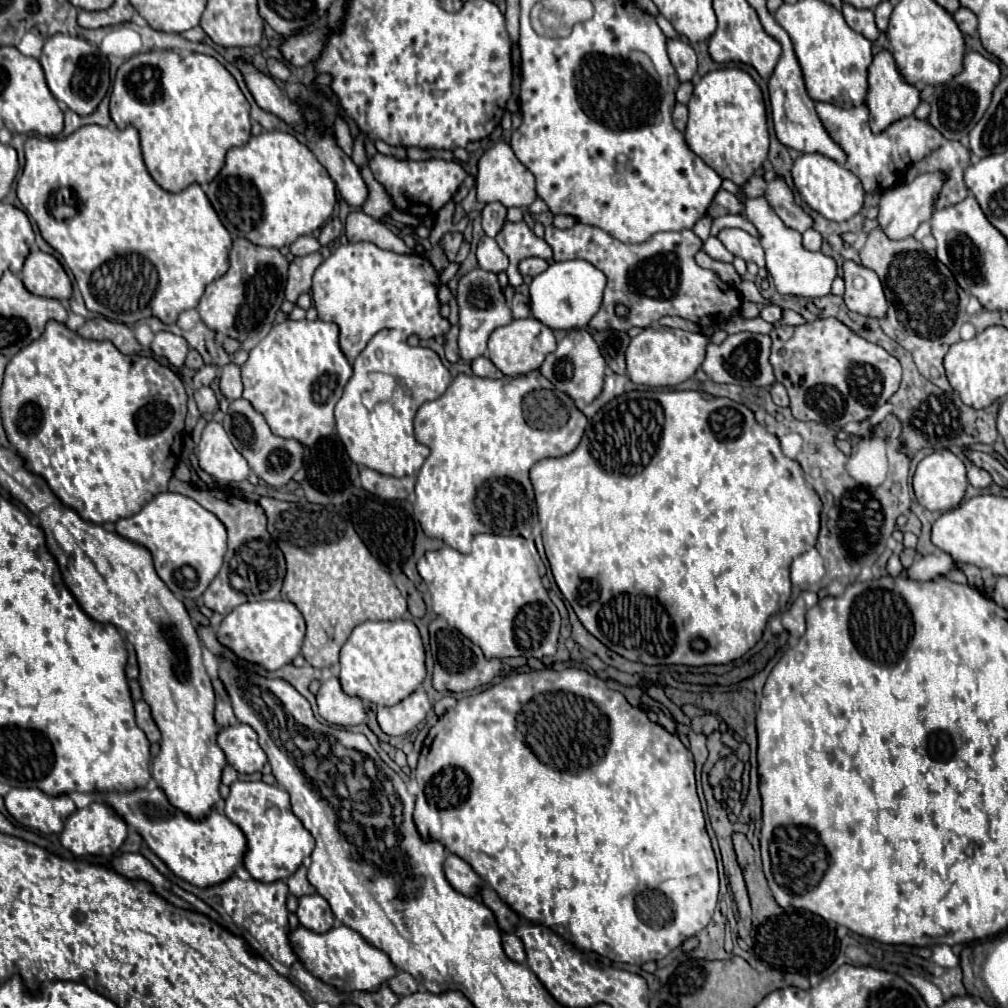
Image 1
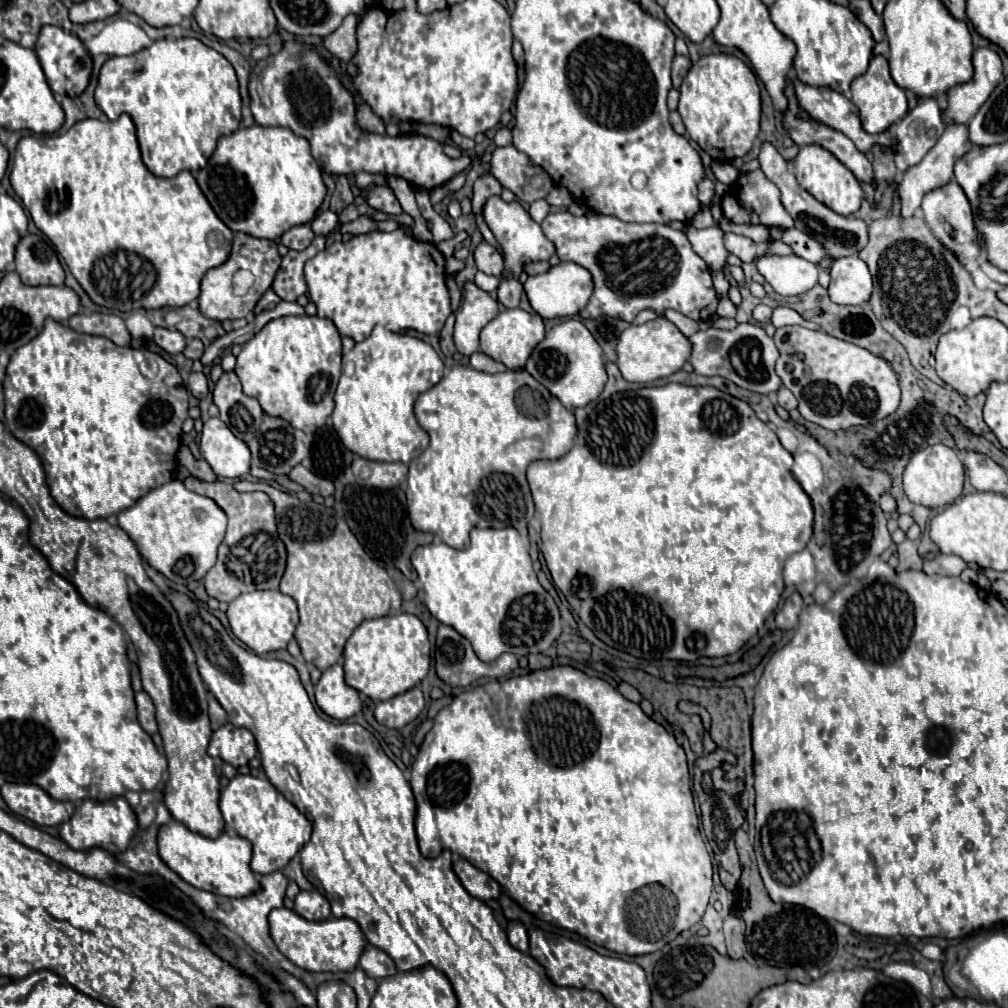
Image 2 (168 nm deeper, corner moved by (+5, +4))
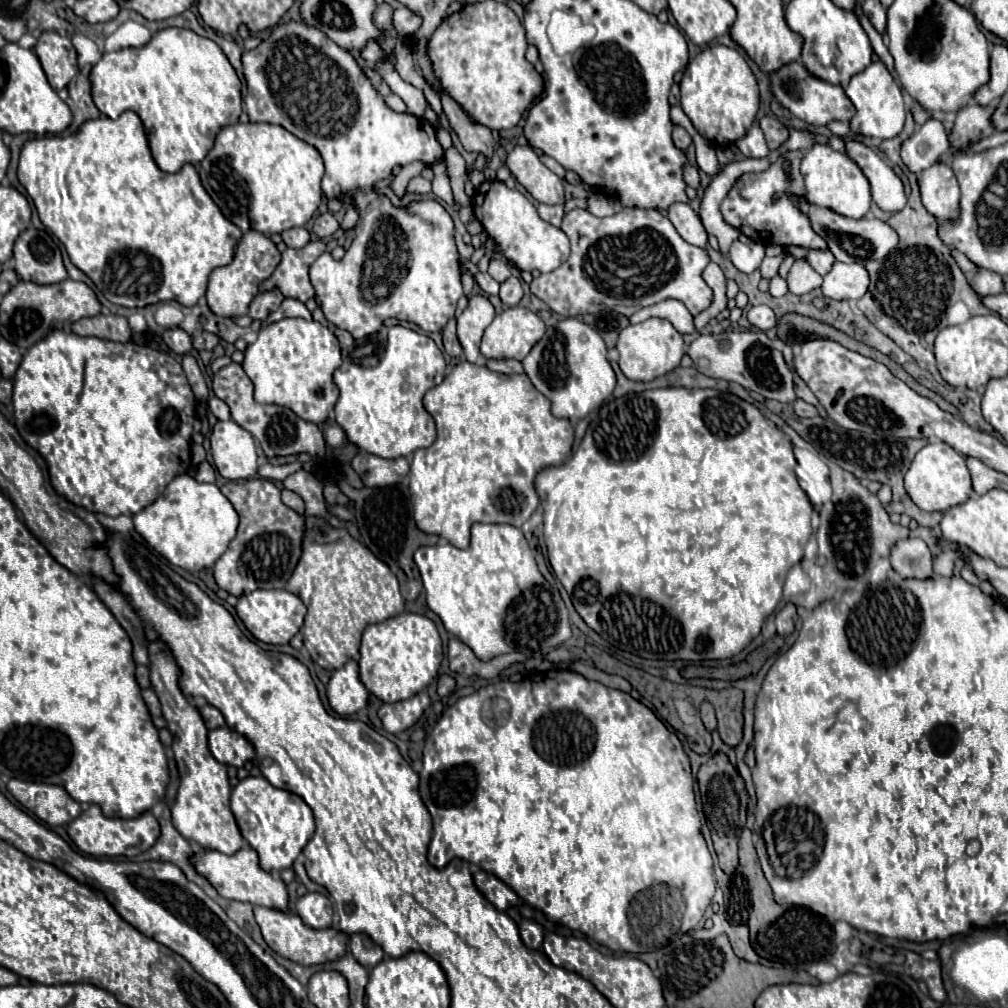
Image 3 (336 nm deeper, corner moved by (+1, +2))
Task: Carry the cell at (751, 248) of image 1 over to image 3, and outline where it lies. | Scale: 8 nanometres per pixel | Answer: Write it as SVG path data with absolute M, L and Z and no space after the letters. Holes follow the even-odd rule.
M734 241L730 247L730 261L744 273L752 273L760 267L762 259L764 259L764 245L760 243L742 243L742 241Z

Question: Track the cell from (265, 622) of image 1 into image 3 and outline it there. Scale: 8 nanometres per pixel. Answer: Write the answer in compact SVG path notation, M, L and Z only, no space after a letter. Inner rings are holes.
M256 589L252 593L238 597L236 613L242 619L242 623L246 625L246 629L258 641L272 643L272 645L286 645L300 631L300 627L304 623L306 607L298 595L294 595L286 589Z

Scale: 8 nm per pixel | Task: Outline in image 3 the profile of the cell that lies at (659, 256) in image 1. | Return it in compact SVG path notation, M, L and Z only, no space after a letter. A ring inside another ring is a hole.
M574 209L564 215L562 231L570 237L572 253L566 263L558 269L536 277L530 283L530 291L542 299L554 313L564 317L576 317L588 313L588 305L600 305L602 309L612 309L630 317L634 311L660 303L664 299L682 301L692 315L698 315L712 303L712 289L702 279L704 267L710 263L706 249L686 243L670 219L656 209L622 209L610 217L594 217L588 209Z

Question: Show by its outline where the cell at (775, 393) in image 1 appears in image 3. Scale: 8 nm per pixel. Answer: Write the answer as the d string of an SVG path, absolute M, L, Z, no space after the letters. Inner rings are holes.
M796 399L796 403L792 403L792 407L794 407L796 415L800 415L800 417L816 417L818 415L818 409L802 399Z

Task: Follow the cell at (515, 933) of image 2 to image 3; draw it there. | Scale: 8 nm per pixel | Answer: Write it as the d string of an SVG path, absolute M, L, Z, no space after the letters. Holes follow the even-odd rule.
M522 919L519 923L519 933L521 939L524 939L526 947L530 947L534 951L541 948L544 940L544 930L538 923L528 919Z

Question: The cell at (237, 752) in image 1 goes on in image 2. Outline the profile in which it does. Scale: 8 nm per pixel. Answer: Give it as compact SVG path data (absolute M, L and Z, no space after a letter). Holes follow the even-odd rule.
M226 723L212 733L208 753L212 757L220 757L222 761L234 767L240 767L240 765L248 765L248 761L256 757L258 747L254 735L248 729Z

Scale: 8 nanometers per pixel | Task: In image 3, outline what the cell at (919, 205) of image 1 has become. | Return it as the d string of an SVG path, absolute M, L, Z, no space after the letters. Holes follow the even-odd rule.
M970 103L956 115L956 125L950 135L952 139L952 153L964 147L968 141L978 141L982 137L992 135L996 129L992 127L992 113L994 107Z

